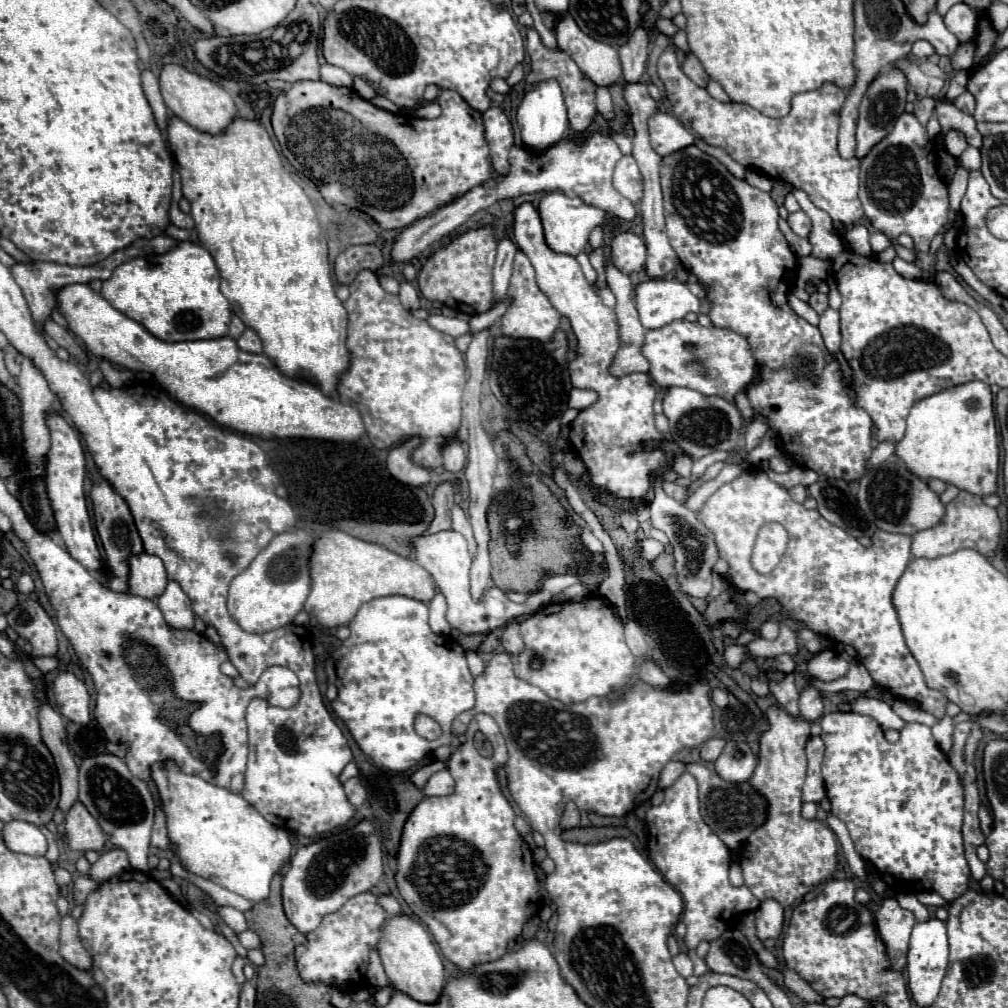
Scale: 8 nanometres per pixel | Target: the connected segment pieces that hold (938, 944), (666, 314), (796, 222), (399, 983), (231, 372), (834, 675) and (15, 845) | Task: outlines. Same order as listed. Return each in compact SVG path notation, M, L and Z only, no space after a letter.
M935 917L917 923L913 927L911 933L911 941L909 941L909 953L907 953L907 985L909 991L913 995L913 999L921 1005L921 1007L929 1007L941 987L941 979L947 971L947 963L949 963L949 943L947 943L947 927L945 921L939 921Z
M649 279L637 285L637 311L645 329L659 329L687 313L709 313L713 303L707 297L697 297L677 279Z
M797 211L797 213L791 213L789 219L787 219L789 227L793 229L793 233L797 233L799 237L809 237L811 233L811 219L803 213L803 211Z
M407 915L391 917L385 923L383 937L379 939L379 957L389 977L389 983L397 991L407 993L411 999L423 1001L429 1005L439 1001L439 993L443 991L443 985L445 985L445 969L443 969L443 961L437 951L437 945L433 943L431 935L423 929L423 925L419 925L419 921Z
M67 285L63 293L59 293L57 301L59 313L67 319L69 329L85 343L87 351L93 355L107 359L115 365L121 365L131 371L147 371L151 373L161 387L175 397L179 403L209 415L219 425L255 437L299 437L299 439L321 439L321 441L357 441L365 433L363 417L359 409L353 405L341 403L335 397L325 395L315 383L299 381L283 375L275 363L265 353L247 353L241 351L231 337L207 339L207 341L181 341L181 343L165 343L153 337L143 325L129 319L127 315L113 309L99 293L95 293L89 285Z
M821 651L809 661L809 675L815 675L821 681L835 681L843 677L849 669L849 663L833 651Z
M9 821L5 823L3 841L7 849L13 853L27 853L27 855L45 855L47 851L47 839L41 833L39 827L27 821Z

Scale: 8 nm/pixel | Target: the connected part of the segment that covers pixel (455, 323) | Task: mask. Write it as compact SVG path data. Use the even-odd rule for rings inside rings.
M429 315L429 325L445 335L451 335L451 337L459 337L463 333L469 331L469 325L467 321L461 321L461 319L455 319L455 317L445 317L445 315Z

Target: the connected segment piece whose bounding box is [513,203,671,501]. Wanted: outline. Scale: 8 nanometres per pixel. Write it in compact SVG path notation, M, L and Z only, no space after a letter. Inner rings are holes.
M523 203L515 209L513 239L517 247L531 259L539 289L549 297L551 305L569 319L571 329L577 337L577 357L569 363L569 375L573 387L591 389L599 399L583 409L571 423L569 439L579 453L585 469L589 471L593 487L601 495L611 495L619 499L641 501L653 489L653 477L669 465L669 455L661 447L645 449L649 441L665 441L667 435L655 427L655 389L649 375L631 373L623 377L611 375L609 367L615 353L621 349L619 323L615 311L605 307L597 289L585 279L579 263L571 255L553 253L545 239L537 209L531 203Z

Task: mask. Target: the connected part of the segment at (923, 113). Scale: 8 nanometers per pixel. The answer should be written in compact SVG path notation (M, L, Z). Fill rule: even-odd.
M917 99L913 115L919 119L921 125L925 125L929 121L929 117L933 115L933 109L935 109L935 101L933 99Z

